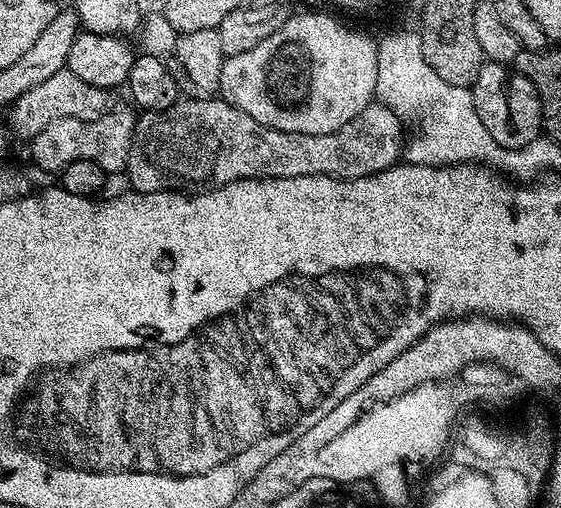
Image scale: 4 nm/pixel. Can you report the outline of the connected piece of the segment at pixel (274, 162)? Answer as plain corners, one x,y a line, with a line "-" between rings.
222,97
180,98
169,109
143,111
135,121
135,139
131,143
131,156
126,173
134,190
181,191
229,185
238,179
284,179
285,177
309,177
324,175
334,179
356,179
376,175
400,162
405,147
403,127
398,115
378,101
372,101
349,125
341,125
333,133
310,135
309,133
285,133
253,121
249,113
237,109

